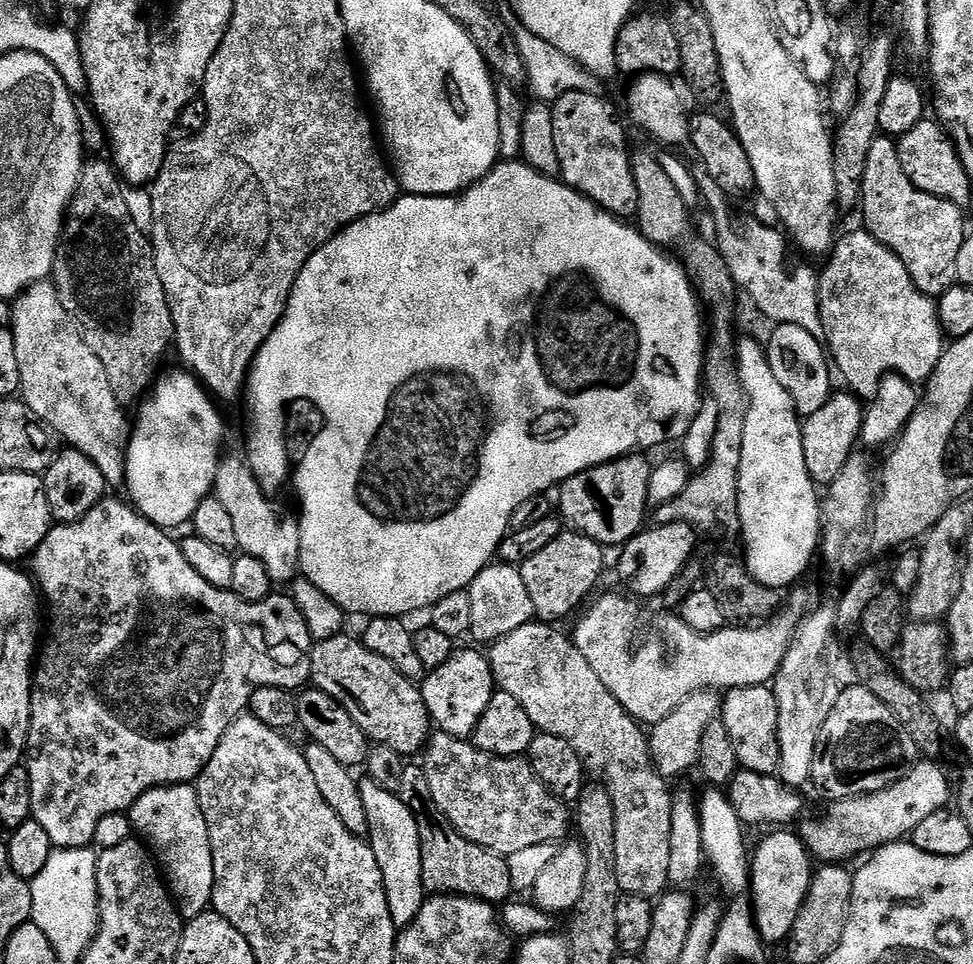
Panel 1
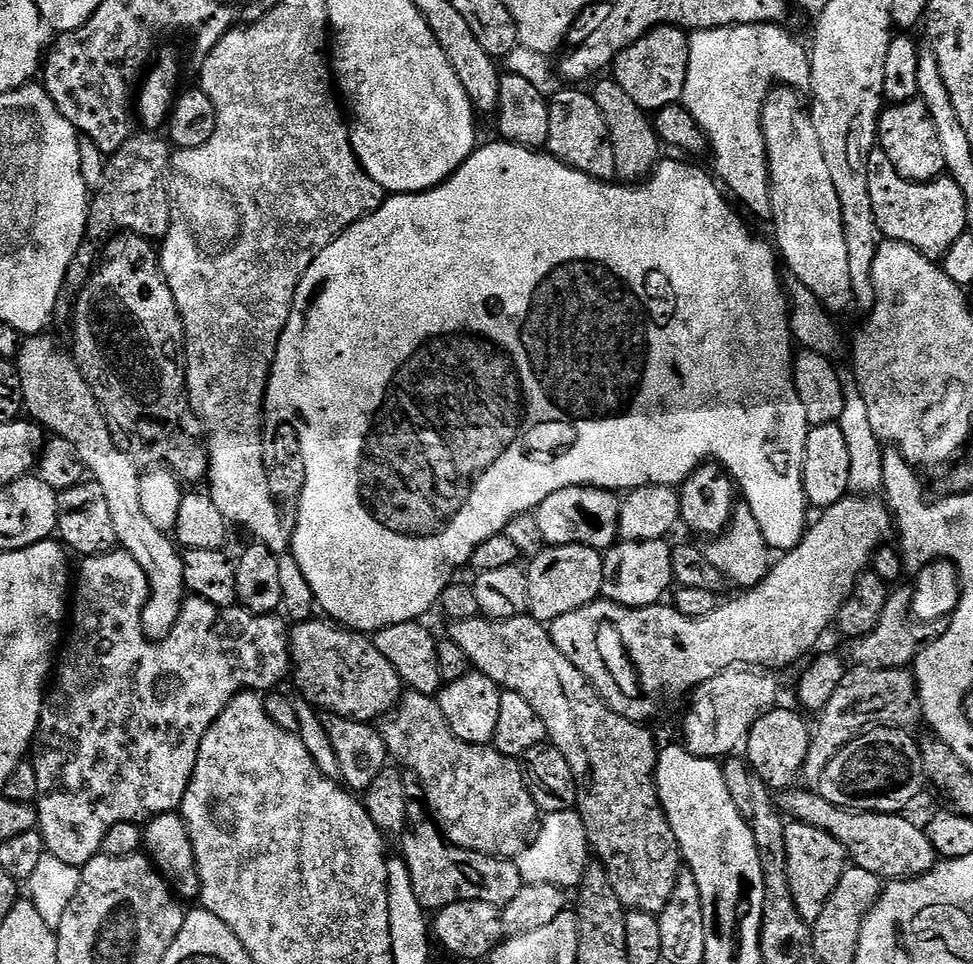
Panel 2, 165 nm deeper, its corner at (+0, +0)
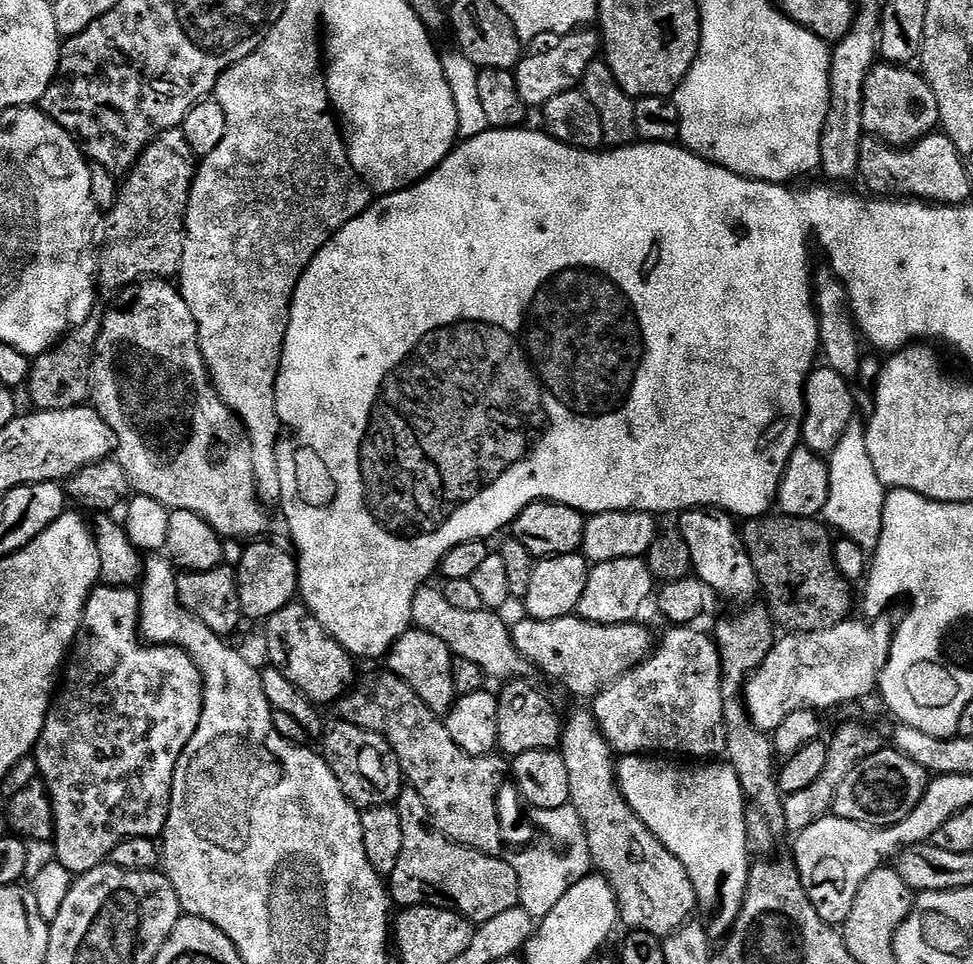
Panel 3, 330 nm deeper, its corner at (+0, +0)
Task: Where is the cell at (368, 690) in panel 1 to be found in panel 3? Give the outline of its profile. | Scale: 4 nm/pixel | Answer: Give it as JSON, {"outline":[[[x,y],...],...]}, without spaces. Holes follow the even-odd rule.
{"outline":[[[293,602],[286,605],[282,610],[278,610],[278,614],[269,618],[263,628],[264,640],[268,643],[267,663],[273,668],[282,670],[282,674],[286,674],[286,678],[290,678],[290,682],[294,682],[294,686],[298,686],[298,690],[302,690],[302,694],[306,694],[306,698],[310,698],[313,704],[317,706],[335,705],[336,701],[341,700],[353,687],[354,681],[357,679],[357,661],[335,638],[325,632],[304,603]]]}

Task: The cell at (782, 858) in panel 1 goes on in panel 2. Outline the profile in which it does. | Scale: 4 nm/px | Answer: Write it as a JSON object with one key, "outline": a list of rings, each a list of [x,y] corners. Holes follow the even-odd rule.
{"outline":[[[788,822],[784,829],[790,894],[794,898],[798,914],[811,926],[818,914],[822,914],[822,906],[826,906],[830,894],[834,894],[834,886],[838,886],[844,869],[849,867],[848,853],[833,836],[809,824]]]}

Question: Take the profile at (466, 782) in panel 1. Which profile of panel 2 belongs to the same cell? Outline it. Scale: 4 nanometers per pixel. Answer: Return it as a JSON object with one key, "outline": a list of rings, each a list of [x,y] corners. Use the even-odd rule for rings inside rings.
{"outline":[[[411,690],[401,695],[399,704],[383,717],[383,724],[389,757],[420,779],[426,807],[448,843],[503,857],[515,853],[533,835],[538,809],[526,790],[519,759],[486,744],[462,742],[442,718],[436,699]]]}

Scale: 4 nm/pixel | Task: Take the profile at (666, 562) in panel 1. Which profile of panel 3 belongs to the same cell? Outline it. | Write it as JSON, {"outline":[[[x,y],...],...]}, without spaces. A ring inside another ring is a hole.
{"outline":[[[614,558],[614,562],[593,564],[588,570],[586,590],[582,590],[582,602],[576,612],[584,620],[595,624],[631,624],[644,608],[644,603],[654,596],[654,581],[650,566],[644,558]]]}

